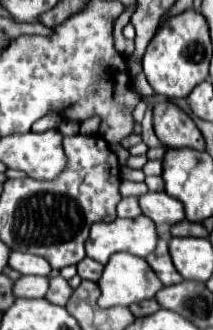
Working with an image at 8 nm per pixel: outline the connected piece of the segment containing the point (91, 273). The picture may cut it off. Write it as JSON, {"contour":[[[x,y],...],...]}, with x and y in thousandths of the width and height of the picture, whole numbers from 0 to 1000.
{"contour":[[[390,782],[371,800],[362,800],[362,818],[371,818],[371,836],[390,848],[437,848],[455,855],[484,830],[484,800],[474,794],[446,794],[437,782]]]}

